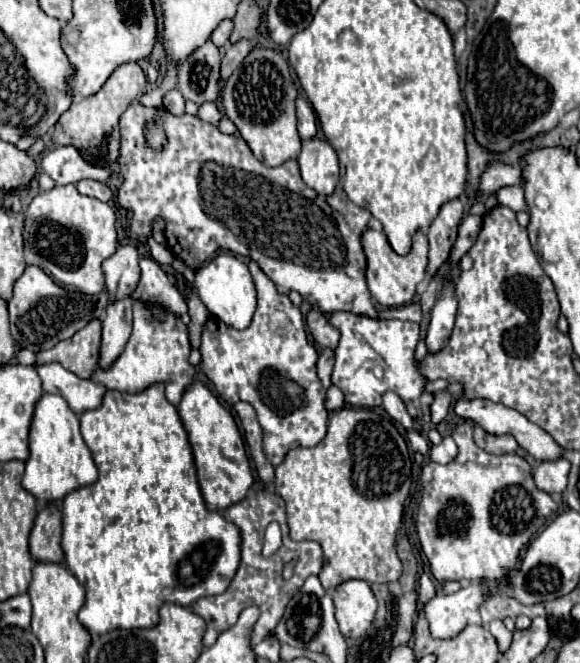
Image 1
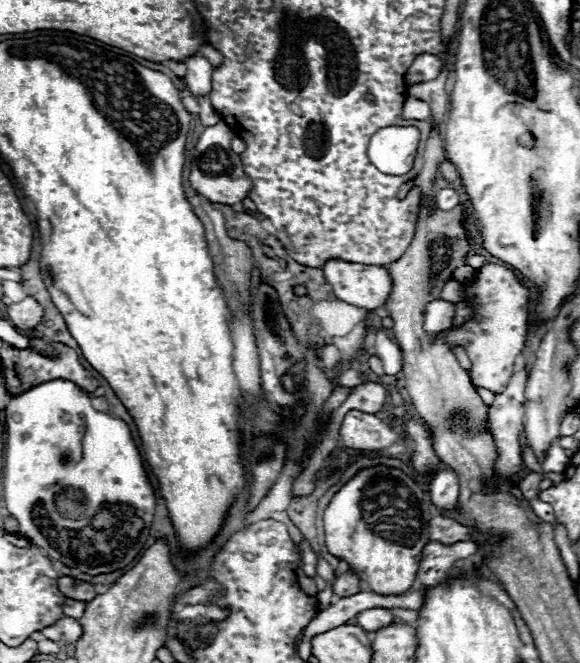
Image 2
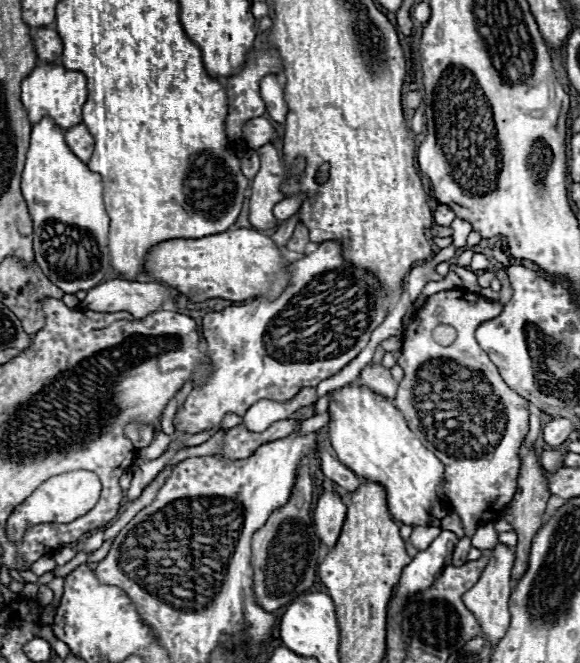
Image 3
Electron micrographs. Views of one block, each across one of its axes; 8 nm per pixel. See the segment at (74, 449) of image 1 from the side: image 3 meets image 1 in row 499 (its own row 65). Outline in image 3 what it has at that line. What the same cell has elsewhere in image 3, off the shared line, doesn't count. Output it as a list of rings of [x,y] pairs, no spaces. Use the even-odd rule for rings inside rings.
[[[42,62],[22,80],[22,102],[28,110],[28,118],[32,124],[36,124],[44,116],[50,116],[64,130],[80,124],[86,96],[86,76],[82,72],[66,70],[62,64]]]

